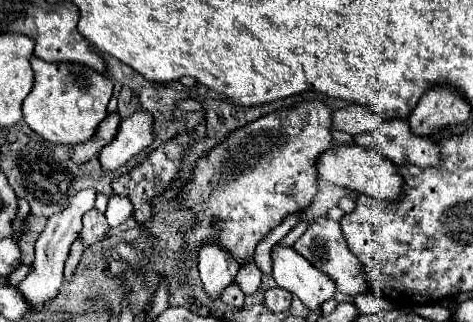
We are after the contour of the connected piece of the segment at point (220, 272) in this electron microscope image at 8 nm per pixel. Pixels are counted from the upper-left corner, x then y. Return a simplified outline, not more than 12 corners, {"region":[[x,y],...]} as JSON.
{"region":[[216,244],[200,248],[198,272],[212,300],[240,266]]}

